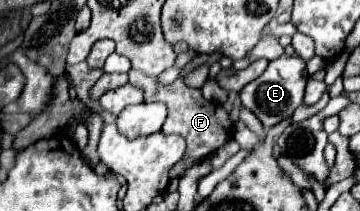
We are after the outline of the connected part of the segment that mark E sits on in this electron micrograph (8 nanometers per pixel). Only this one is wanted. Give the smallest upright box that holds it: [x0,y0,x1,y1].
[240,56,308,128]

